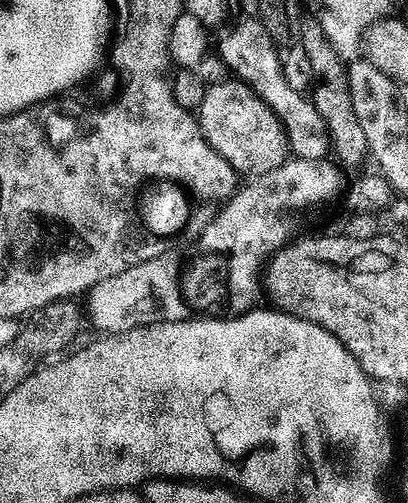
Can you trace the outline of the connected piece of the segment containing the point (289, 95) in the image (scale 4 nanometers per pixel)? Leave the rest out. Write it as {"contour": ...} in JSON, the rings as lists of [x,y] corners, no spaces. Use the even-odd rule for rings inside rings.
{"contour":[[[250,16],[250,18],[243,19],[223,35],[219,53],[227,64],[230,75],[236,81],[250,86],[275,112],[275,116],[285,129],[292,157],[303,160],[330,157],[330,135],[323,116],[316,111],[313,101],[302,91],[291,88],[291,84],[287,84],[287,80],[283,80],[283,68],[279,64],[278,47],[256,17]]]}

